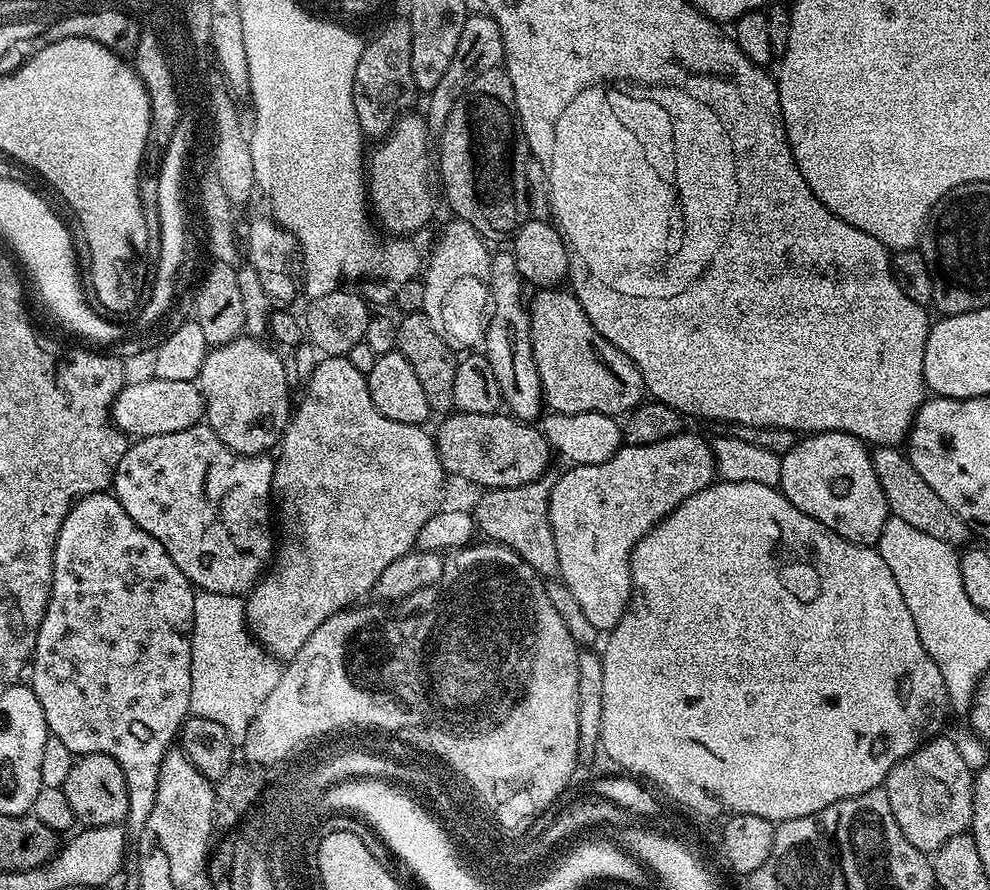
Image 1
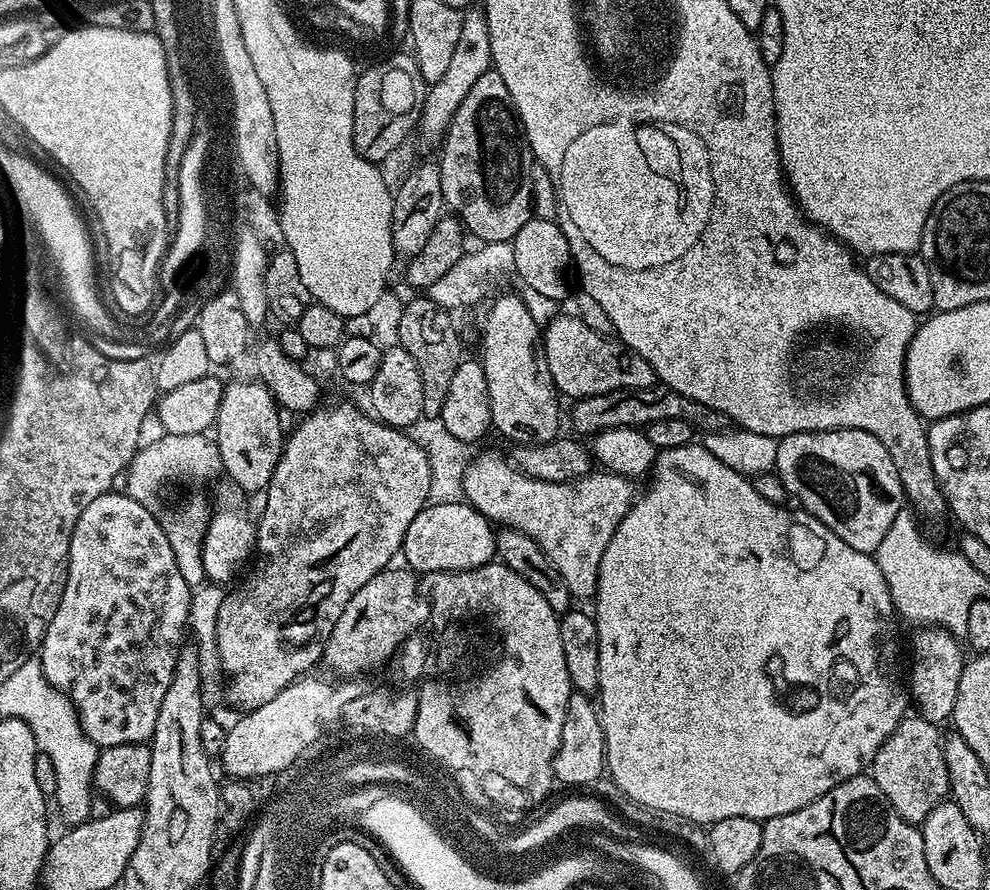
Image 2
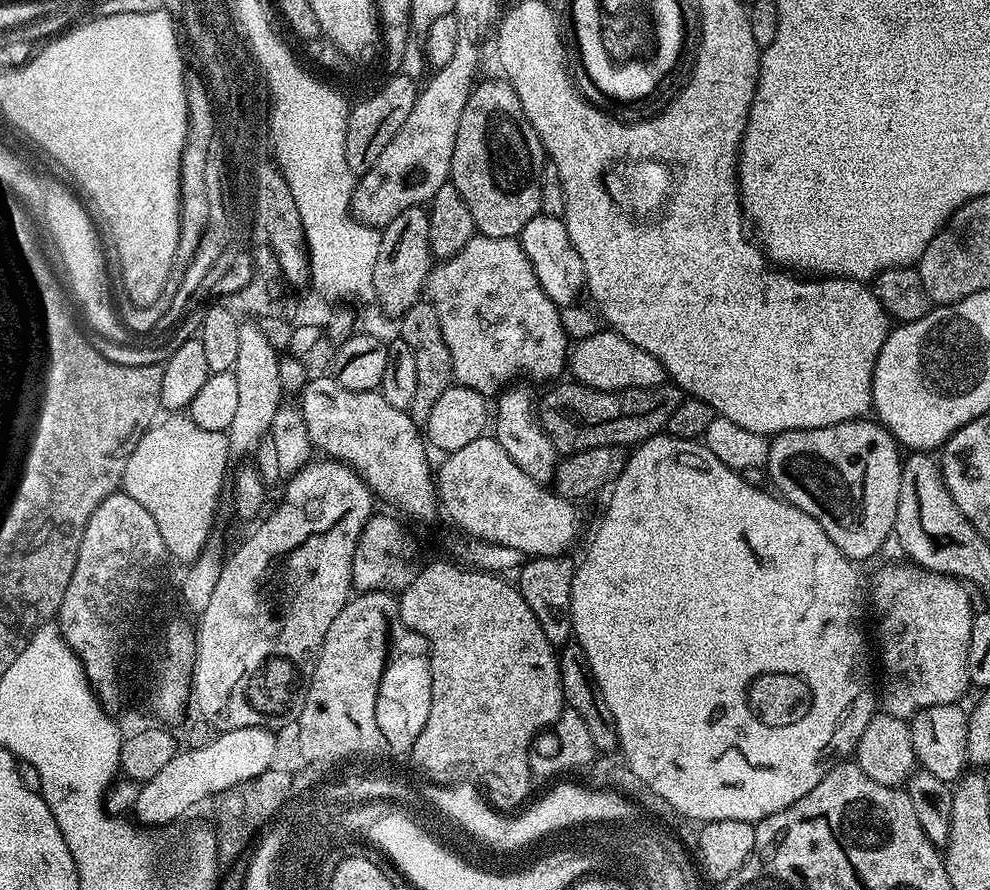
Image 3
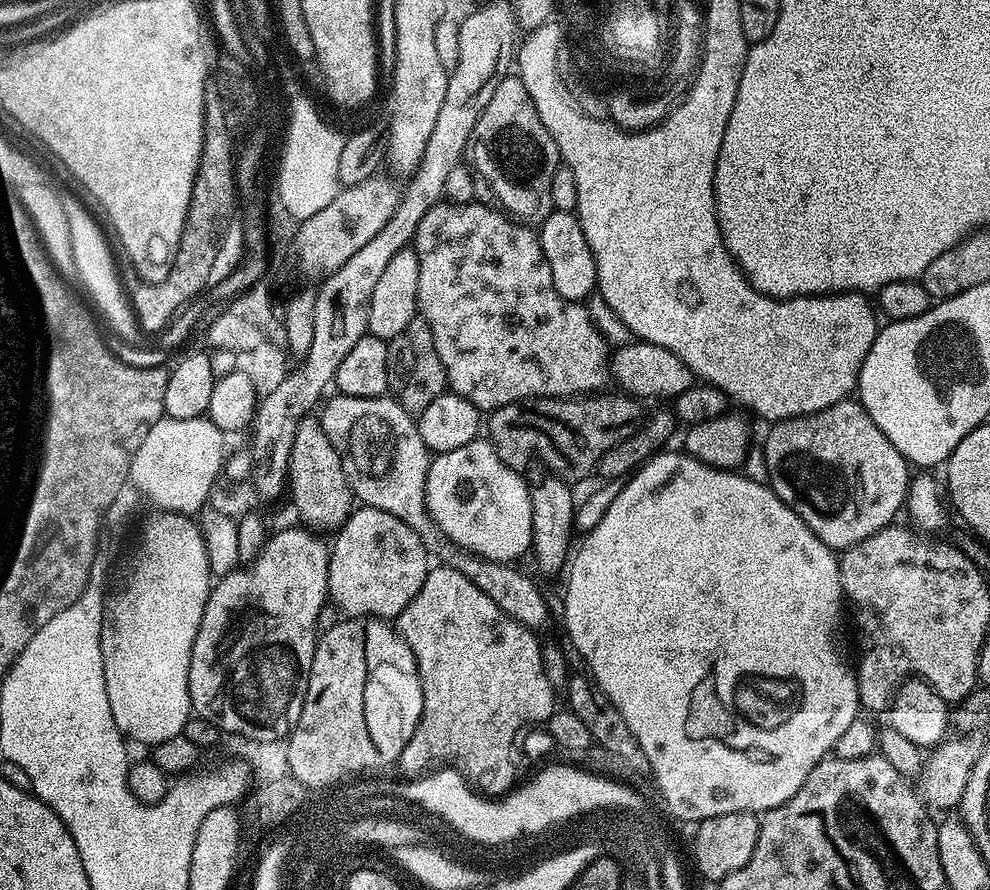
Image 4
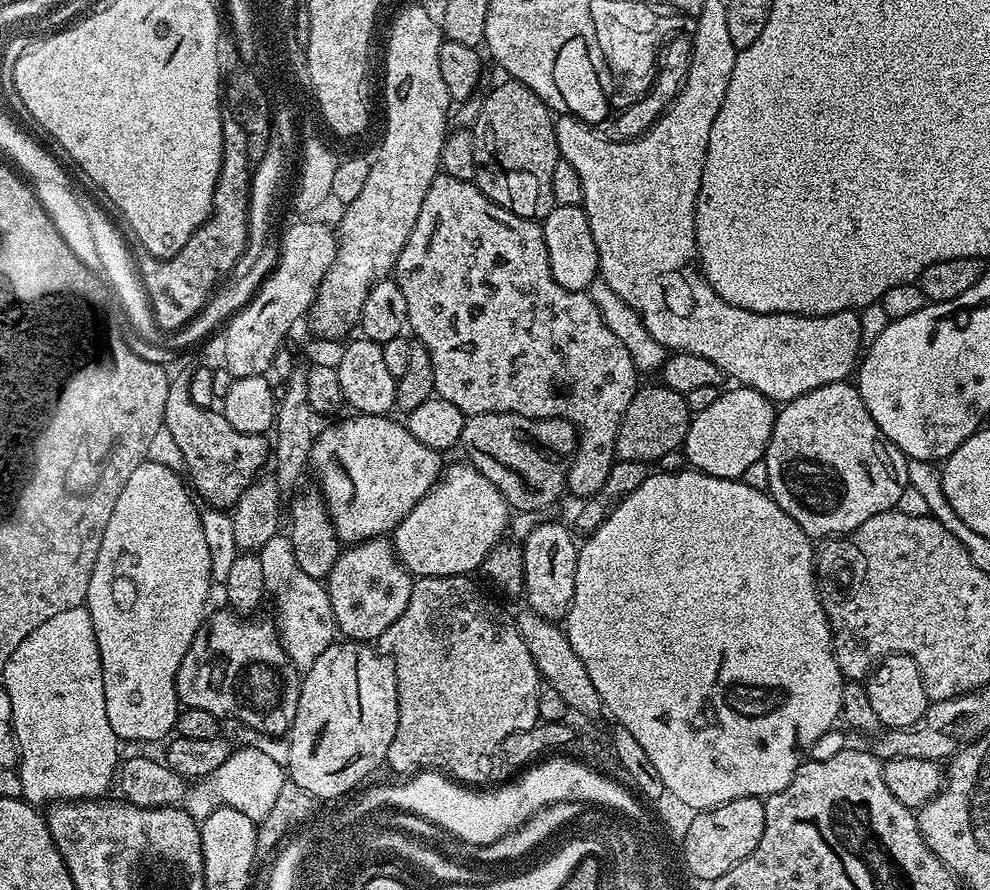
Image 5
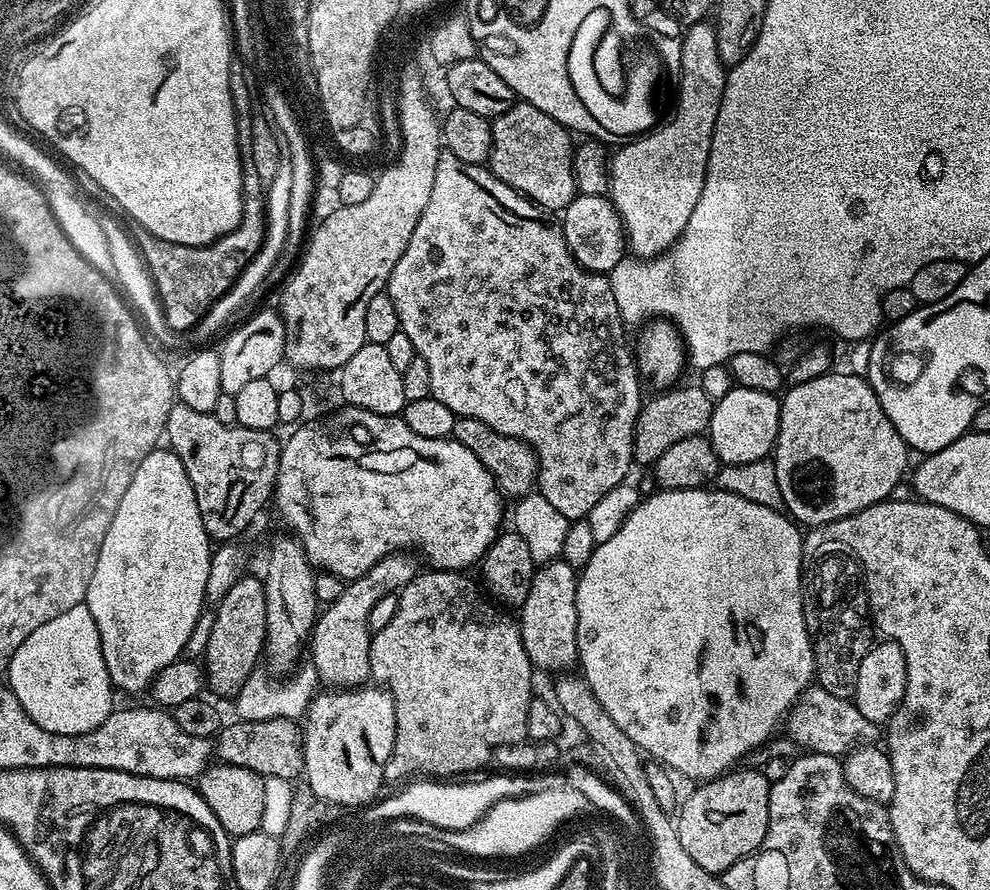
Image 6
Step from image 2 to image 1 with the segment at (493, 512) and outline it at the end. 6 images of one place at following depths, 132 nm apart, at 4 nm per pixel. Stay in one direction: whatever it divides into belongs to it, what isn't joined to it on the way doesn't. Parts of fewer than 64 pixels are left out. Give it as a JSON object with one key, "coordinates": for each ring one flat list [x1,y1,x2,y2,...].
{"coordinates":[[691,430,679,432,674,438,666,438,666,442,654,442,654,446,623,446,618,449,608,462,602,462,601,465,575,465,569,467,569,472,559,473,556,476,556,485,552,488,550,494,550,506,548,507,548,517,550,526,554,530,554,546,558,546,558,562,560,563,559,579,564,580,568,587,568,592,572,595,574,603,580,607,580,612,584,615,584,620,592,628,597,628,601,634,607,634,618,626,618,622,623,618,624,612,628,609,628,604,632,600,632,551,636,543,643,536,666,519,671,512,686,498,698,494,698,490,709,488,717,479,716,463,712,453,712,445,707,439,703,440,700,436,695,436]]}

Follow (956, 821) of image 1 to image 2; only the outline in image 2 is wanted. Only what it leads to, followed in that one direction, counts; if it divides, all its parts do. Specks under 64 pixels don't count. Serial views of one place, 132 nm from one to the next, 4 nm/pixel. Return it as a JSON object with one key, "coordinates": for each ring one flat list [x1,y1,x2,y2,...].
{"coordinates":[[911,716,903,718,894,734,879,747,878,754,870,765,870,775,903,820,921,824,926,814,949,795,951,788,941,732,928,721,931,719]]}

